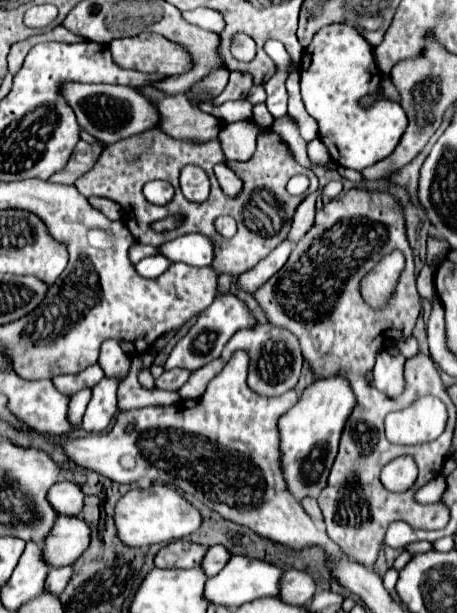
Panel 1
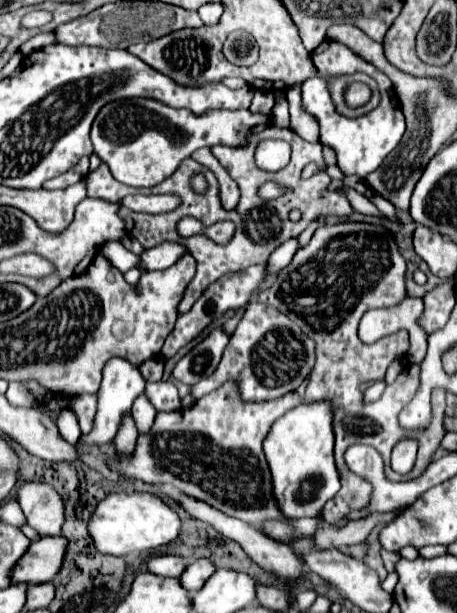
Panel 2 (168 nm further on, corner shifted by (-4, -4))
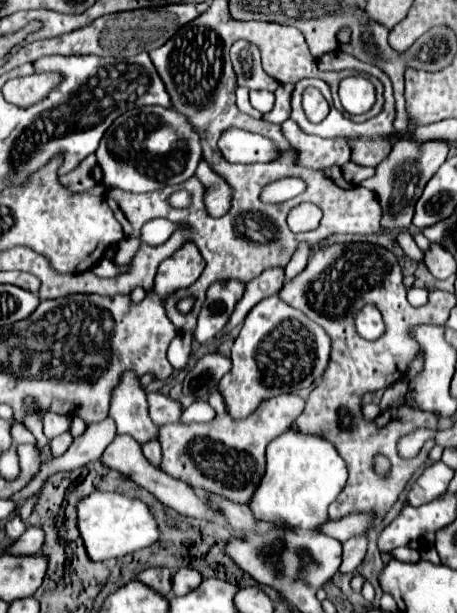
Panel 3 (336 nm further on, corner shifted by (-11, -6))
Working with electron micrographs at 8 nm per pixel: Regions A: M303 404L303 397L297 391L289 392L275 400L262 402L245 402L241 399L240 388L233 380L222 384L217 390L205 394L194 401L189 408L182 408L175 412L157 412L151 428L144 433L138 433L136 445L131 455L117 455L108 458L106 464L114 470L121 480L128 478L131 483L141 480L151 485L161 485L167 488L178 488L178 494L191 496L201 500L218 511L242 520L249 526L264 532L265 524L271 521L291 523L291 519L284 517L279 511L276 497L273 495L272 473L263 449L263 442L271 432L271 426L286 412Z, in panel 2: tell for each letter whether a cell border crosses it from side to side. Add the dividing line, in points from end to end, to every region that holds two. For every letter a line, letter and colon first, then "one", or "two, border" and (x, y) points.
A: one

